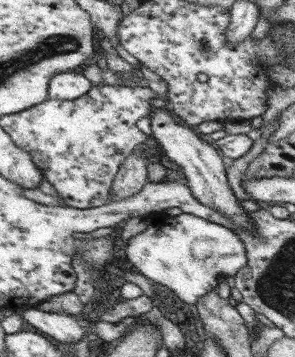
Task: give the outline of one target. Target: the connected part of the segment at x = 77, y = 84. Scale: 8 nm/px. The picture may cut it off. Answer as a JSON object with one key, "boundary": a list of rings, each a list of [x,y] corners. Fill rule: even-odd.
{"boundary":[[[81,72],[60,73],[50,84],[50,100],[78,100],[94,87],[92,81]]]}

